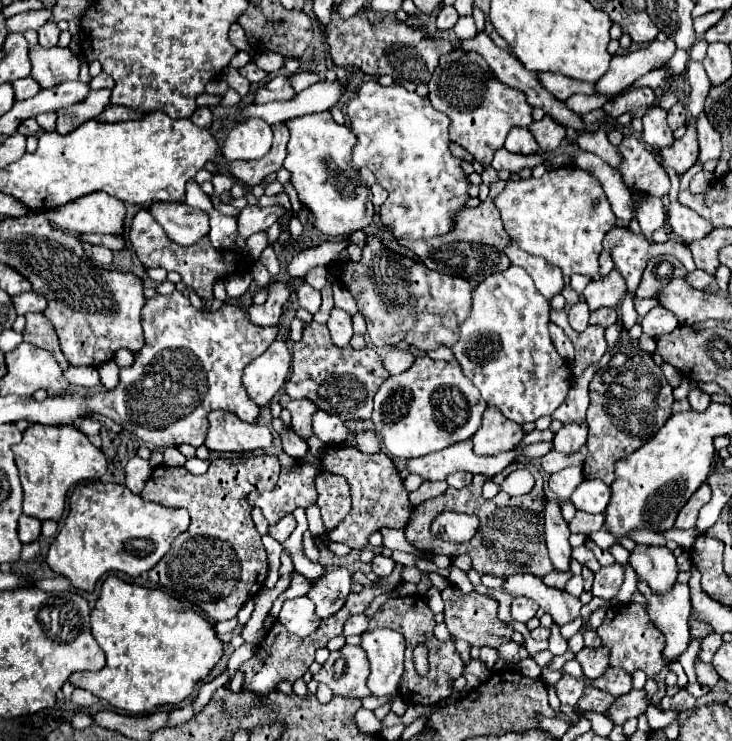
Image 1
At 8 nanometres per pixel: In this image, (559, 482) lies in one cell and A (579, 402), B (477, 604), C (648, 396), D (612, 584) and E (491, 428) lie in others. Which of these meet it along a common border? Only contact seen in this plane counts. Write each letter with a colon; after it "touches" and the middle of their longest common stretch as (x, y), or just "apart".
A: apart
B: apart
C: touches (583, 472)
D: apart
E: apart

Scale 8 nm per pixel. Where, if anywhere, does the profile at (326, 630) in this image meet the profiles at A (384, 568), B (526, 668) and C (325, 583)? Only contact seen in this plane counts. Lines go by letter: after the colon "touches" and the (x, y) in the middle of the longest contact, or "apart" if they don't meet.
A: touches (389, 574)
B: apart
C: touches (339, 608)

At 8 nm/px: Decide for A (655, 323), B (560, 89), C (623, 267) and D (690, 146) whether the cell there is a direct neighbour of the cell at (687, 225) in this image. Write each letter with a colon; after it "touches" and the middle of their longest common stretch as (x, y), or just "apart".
A: apart
B: apart
C: touches (678, 238)
D: touches (673, 169)

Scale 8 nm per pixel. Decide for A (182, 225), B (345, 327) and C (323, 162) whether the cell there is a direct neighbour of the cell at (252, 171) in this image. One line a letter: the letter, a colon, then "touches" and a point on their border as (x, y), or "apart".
A: apart
B: apart
C: touches (287, 143)

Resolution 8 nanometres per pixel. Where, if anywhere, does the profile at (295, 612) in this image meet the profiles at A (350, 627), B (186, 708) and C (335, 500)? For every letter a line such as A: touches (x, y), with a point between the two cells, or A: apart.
A: apart
B: apart
C: apart

